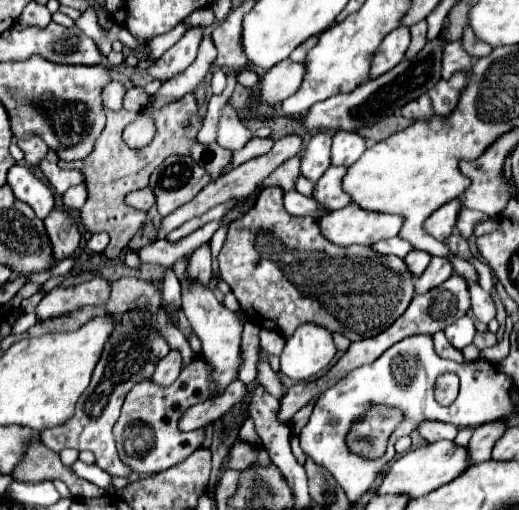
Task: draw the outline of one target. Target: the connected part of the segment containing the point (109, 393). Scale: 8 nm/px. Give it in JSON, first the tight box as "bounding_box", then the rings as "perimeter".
{"bounding_box":[41,312,169,476],"perimeter":[[[125,312],[119,318],[119,324],[113,328],[109,340],[105,342],[101,360],[95,366],[93,378],[89,388],[81,394],[75,416],[59,428],[45,430],[41,434],[41,440],[47,448],[53,452],[61,452],[63,448],[75,448],[75,450],[91,450],[95,454],[95,464],[105,470],[111,476],[129,476],[129,468],[119,460],[119,454],[115,450],[115,438],[113,438],[113,426],[119,418],[121,404],[125,400],[125,394],[141,380],[149,378],[155,370],[155,364],[167,356],[169,344],[163,338],[159,330],[151,326],[149,314],[141,312]]]}

